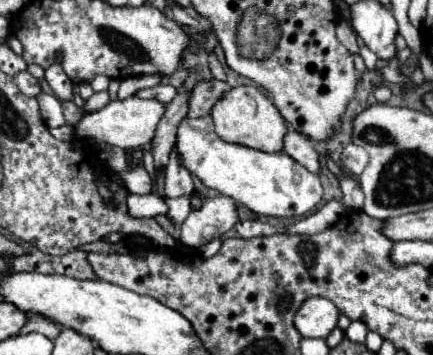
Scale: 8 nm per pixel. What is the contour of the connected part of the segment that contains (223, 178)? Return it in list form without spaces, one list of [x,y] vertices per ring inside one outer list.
[[[210,116],[186,117],[176,132],[176,152],[180,164],[196,174],[204,186],[244,204],[254,214],[262,216],[302,216],[322,200],[322,184],[316,174],[300,166],[284,152],[262,152],[256,148],[224,142],[216,132]]]

